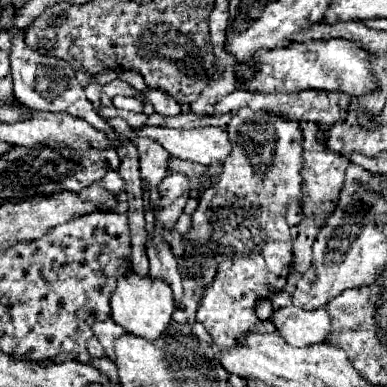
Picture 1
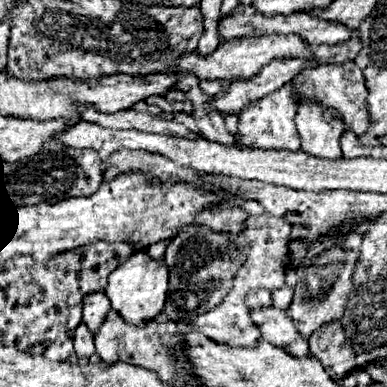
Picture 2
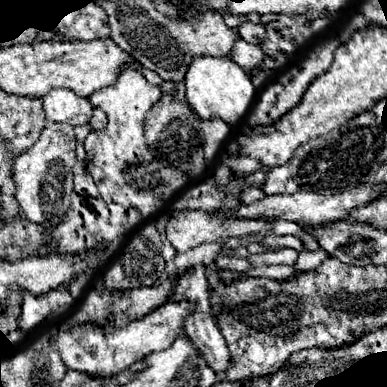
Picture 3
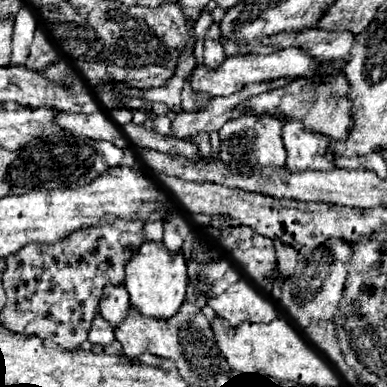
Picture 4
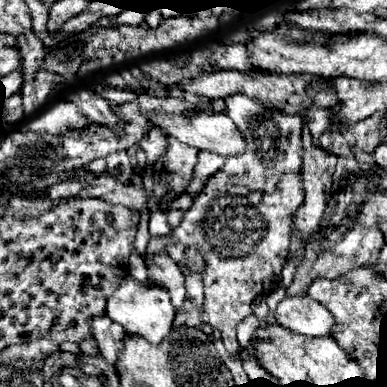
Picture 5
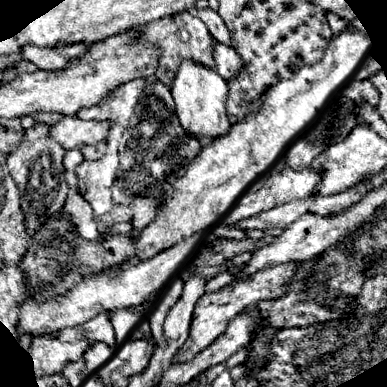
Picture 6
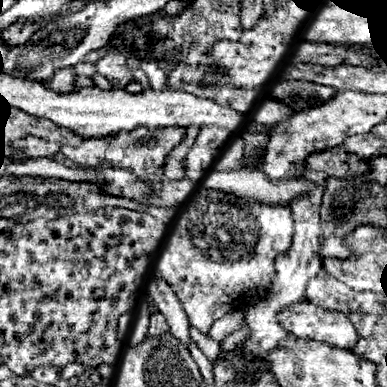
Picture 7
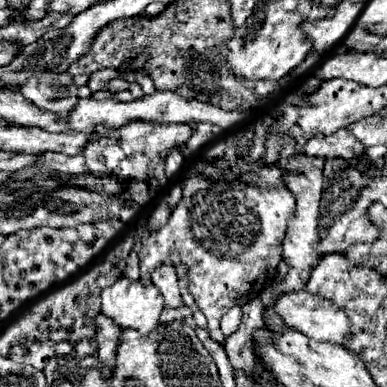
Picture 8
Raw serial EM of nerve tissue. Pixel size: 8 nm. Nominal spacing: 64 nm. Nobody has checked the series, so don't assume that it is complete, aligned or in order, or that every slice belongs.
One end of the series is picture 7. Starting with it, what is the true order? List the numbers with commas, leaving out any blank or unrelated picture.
7, 8, 5, 1, 3, 4, 2, 6

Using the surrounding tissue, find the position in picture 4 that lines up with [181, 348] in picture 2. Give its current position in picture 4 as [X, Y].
[200, 333]

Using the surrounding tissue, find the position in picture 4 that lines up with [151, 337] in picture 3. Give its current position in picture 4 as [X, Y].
[252, 71]

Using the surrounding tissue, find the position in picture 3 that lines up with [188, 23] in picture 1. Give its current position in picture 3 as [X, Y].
[253, 343]

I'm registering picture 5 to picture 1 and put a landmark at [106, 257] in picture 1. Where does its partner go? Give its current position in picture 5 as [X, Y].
[101, 251]

